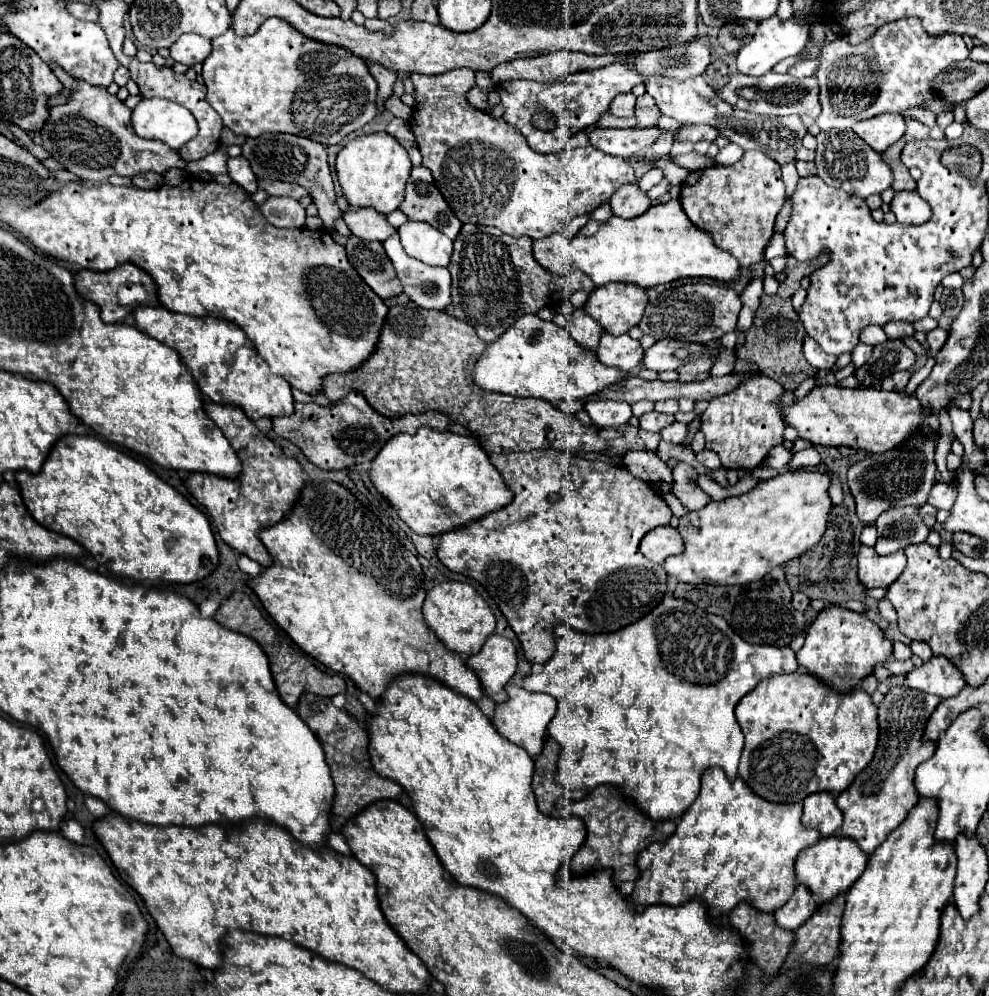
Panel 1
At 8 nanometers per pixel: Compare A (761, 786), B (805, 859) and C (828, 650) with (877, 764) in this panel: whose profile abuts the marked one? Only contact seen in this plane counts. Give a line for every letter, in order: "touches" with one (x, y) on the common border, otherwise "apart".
A: touches (872, 753)
B: touches (855, 841)
C: apart

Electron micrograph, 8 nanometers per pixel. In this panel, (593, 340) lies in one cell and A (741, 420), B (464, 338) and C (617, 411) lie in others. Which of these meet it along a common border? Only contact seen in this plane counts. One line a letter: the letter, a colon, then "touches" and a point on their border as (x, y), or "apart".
A: apart
B: apart
C: apart

